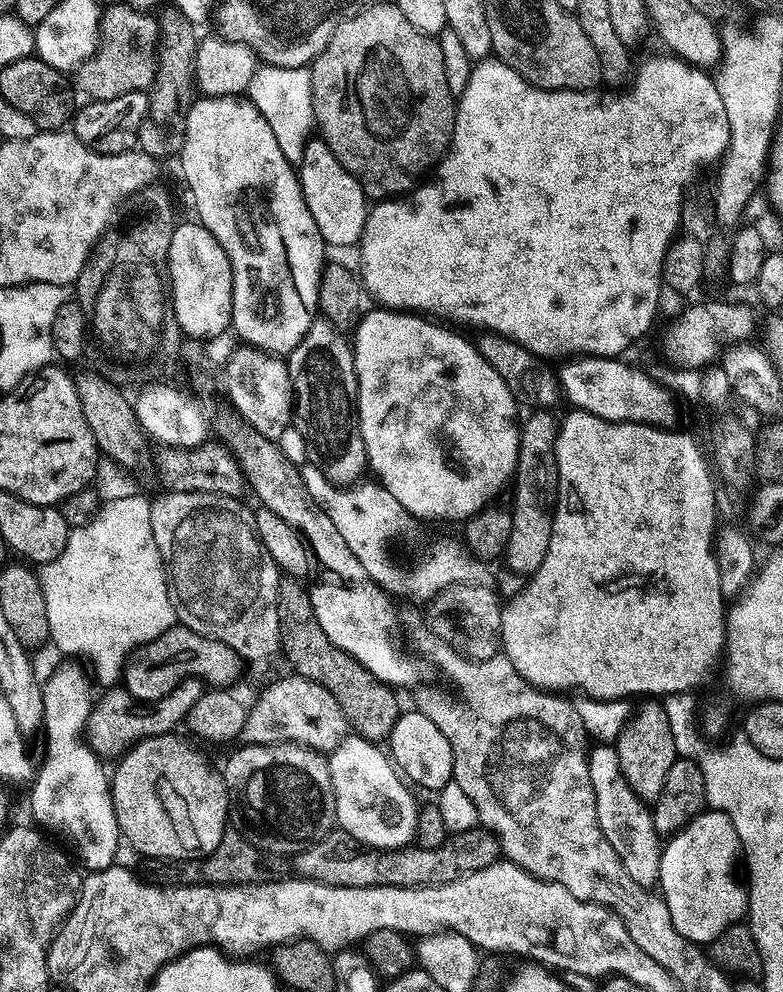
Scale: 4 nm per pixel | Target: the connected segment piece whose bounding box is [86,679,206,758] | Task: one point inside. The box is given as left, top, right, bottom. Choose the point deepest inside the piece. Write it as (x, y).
(118, 721)

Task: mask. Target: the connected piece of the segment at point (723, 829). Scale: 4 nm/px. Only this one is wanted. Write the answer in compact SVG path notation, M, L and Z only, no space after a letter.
M708 808L700 812L686 827L673 833L661 851L658 888L667 904L671 921L674 923L674 928L678 930L678 934L682 934L692 944L706 946L714 943L727 928L739 923L747 915L747 889L734 876L736 860L738 864L742 852L740 839L734 829L734 824L724 811Z

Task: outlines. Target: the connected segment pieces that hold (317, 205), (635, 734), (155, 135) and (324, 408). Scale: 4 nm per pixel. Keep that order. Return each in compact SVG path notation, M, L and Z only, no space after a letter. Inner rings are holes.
M319 138L305 140L301 160L298 163L298 175L304 201L325 245L332 247L333 244L336 248L348 248L351 244L352 247L359 245L370 204L362 186L344 169L342 162L334 158L330 146L326 146L324 140Z
M663 707L644 708L638 716L633 715L616 737L614 747L627 784L642 801L654 802L661 793L666 770L678 759L674 734Z
M168 10L165 16L159 17L160 22L160 49L156 51L156 80L148 92L148 117L140 127L139 151L163 158L163 156L175 157L184 145L184 131L186 130L186 118L198 96L196 86L196 46L198 43L197 29L186 17L175 10Z
M317 318L312 321L312 325L306 334L302 338L302 342L298 342L298 346L294 346L294 350L288 353L286 357L286 363L288 366L288 373L290 374L290 382L292 383L292 424L294 425L294 432L304 439L304 448L308 451L307 459L311 463L316 464L324 471L326 478L330 478L337 486L349 485L352 481L355 481L363 471L366 470L368 462L368 455L366 454L366 448L362 442L362 434L360 433L360 422L356 419L356 367L354 366L354 360L352 358L352 344L348 340L345 333L341 329L336 328L335 325L331 324L325 318Z

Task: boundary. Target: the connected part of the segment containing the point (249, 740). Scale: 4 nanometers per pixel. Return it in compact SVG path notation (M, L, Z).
M287 674L281 680L276 680L257 700L256 705L248 708L248 717L244 723L242 740L244 744L303 744L306 748L313 748L315 752L331 754L336 747L350 734L348 718L342 706L338 706L338 698L326 690L318 682L308 680L304 676Z

